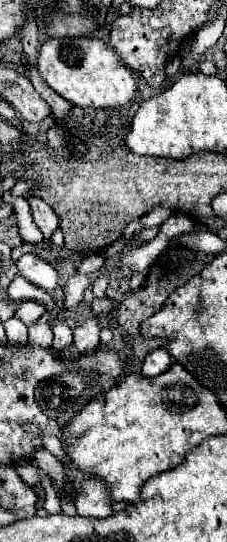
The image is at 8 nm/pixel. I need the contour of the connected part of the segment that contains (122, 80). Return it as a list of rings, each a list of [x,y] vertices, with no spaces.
[[[52,38],[38,54],[38,72],[62,98],[82,108],[116,108],[134,98],[136,80],[132,70],[100,38]]]

